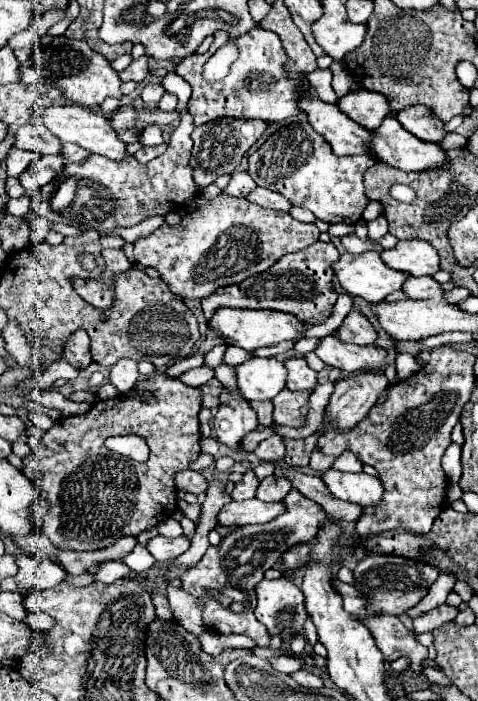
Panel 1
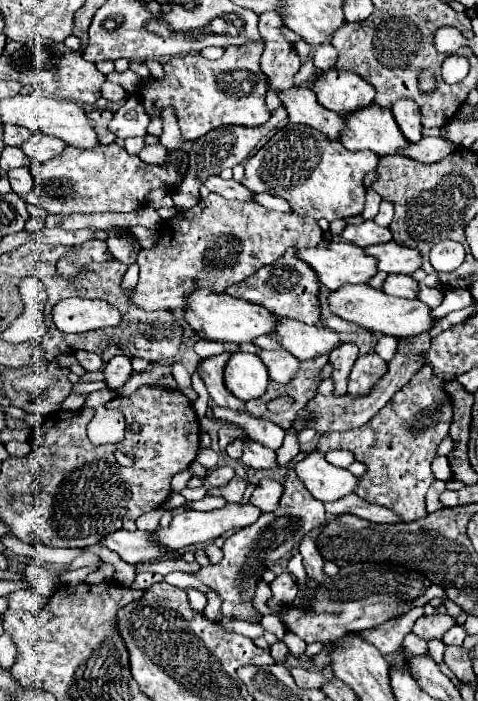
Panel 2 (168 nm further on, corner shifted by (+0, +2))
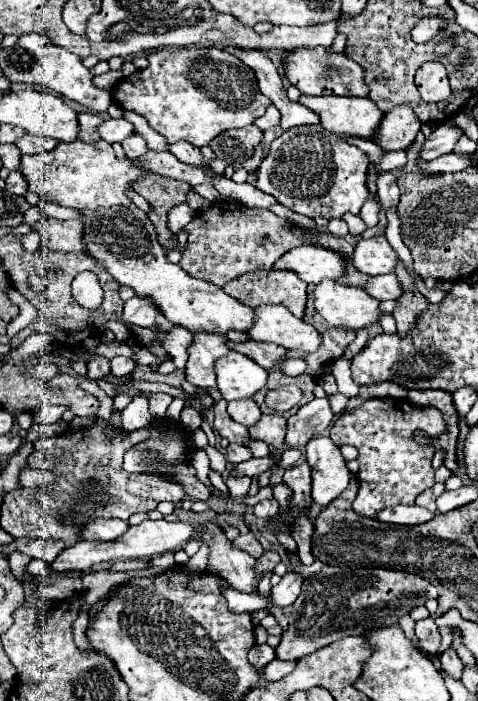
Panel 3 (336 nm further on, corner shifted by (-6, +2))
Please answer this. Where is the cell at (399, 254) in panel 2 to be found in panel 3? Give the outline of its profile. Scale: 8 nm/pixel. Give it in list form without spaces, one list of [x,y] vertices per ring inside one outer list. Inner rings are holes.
[[[379,234],[369,240],[365,240],[365,238],[359,240],[359,244],[355,246],[355,252],[351,256],[351,262],[359,272],[369,274],[369,276],[389,274],[395,270],[397,254],[389,246],[385,236]]]

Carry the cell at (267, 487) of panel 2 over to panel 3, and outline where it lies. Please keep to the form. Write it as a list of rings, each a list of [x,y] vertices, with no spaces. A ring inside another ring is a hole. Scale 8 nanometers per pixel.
[[[271,498],[271,500],[265,500],[265,502],[259,502],[259,504],[255,504],[255,516],[257,518],[263,518],[263,520],[267,520],[267,518],[271,518],[271,516],[275,516],[275,512],[279,512],[279,506],[277,506],[277,500],[275,498]]]

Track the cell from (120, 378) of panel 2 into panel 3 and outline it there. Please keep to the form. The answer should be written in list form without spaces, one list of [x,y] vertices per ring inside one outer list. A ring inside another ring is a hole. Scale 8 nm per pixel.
[[[115,356],[111,360],[111,374],[117,378],[125,378],[135,370],[135,362],[131,358],[123,358],[123,356]]]

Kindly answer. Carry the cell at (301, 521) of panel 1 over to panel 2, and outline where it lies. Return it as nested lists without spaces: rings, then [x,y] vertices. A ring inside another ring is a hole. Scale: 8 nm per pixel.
[[[291,468],[285,476],[285,482],[283,482],[283,496],[281,496],[281,504],[275,512],[269,512],[269,514],[261,514],[257,522],[233,532],[225,544],[223,544],[223,560],[219,564],[209,564],[205,568],[199,568],[197,572],[193,572],[195,578],[199,578],[205,586],[209,586],[211,590],[215,590],[221,598],[221,614],[227,616],[227,618],[235,618],[235,620],[261,620],[261,614],[257,612],[257,608],[253,608],[253,588],[257,588],[257,580],[261,580],[261,574],[265,570],[265,564],[273,564],[277,560],[281,560],[285,554],[289,554],[295,546],[301,544],[301,540],[305,536],[309,536],[315,528],[321,528],[325,526],[325,508],[319,500],[313,500],[313,496],[309,496],[309,490],[301,484],[301,480],[297,478],[295,470]]]

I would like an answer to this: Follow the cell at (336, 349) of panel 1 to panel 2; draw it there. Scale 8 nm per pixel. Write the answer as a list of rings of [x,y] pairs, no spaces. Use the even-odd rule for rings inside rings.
[[[281,318],[281,326],[275,330],[275,334],[281,338],[279,344],[299,360],[331,354],[335,348],[341,346],[341,338],[337,336],[337,332],[329,328],[307,326],[289,318]]]

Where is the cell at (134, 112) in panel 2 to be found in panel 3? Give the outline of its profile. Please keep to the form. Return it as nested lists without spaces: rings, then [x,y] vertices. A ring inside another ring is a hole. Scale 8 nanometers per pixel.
[[[109,118],[109,120],[103,120],[103,124],[99,124],[99,136],[101,136],[101,140],[105,140],[109,144],[121,142],[131,132],[133,132],[133,124],[127,122],[127,120]]]

